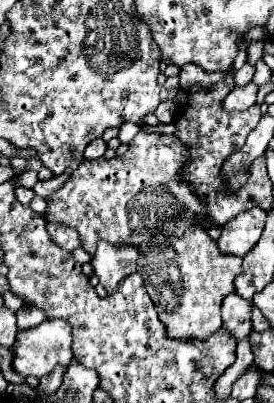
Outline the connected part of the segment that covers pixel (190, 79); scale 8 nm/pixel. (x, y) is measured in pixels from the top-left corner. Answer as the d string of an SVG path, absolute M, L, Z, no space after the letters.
M183 66L181 68L181 74L179 74L179 82L181 82L181 90L191 90L193 86L199 86L199 88L209 88L209 86L215 86L217 80L225 78L225 74L209 74L205 70L201 70L199 66Z

